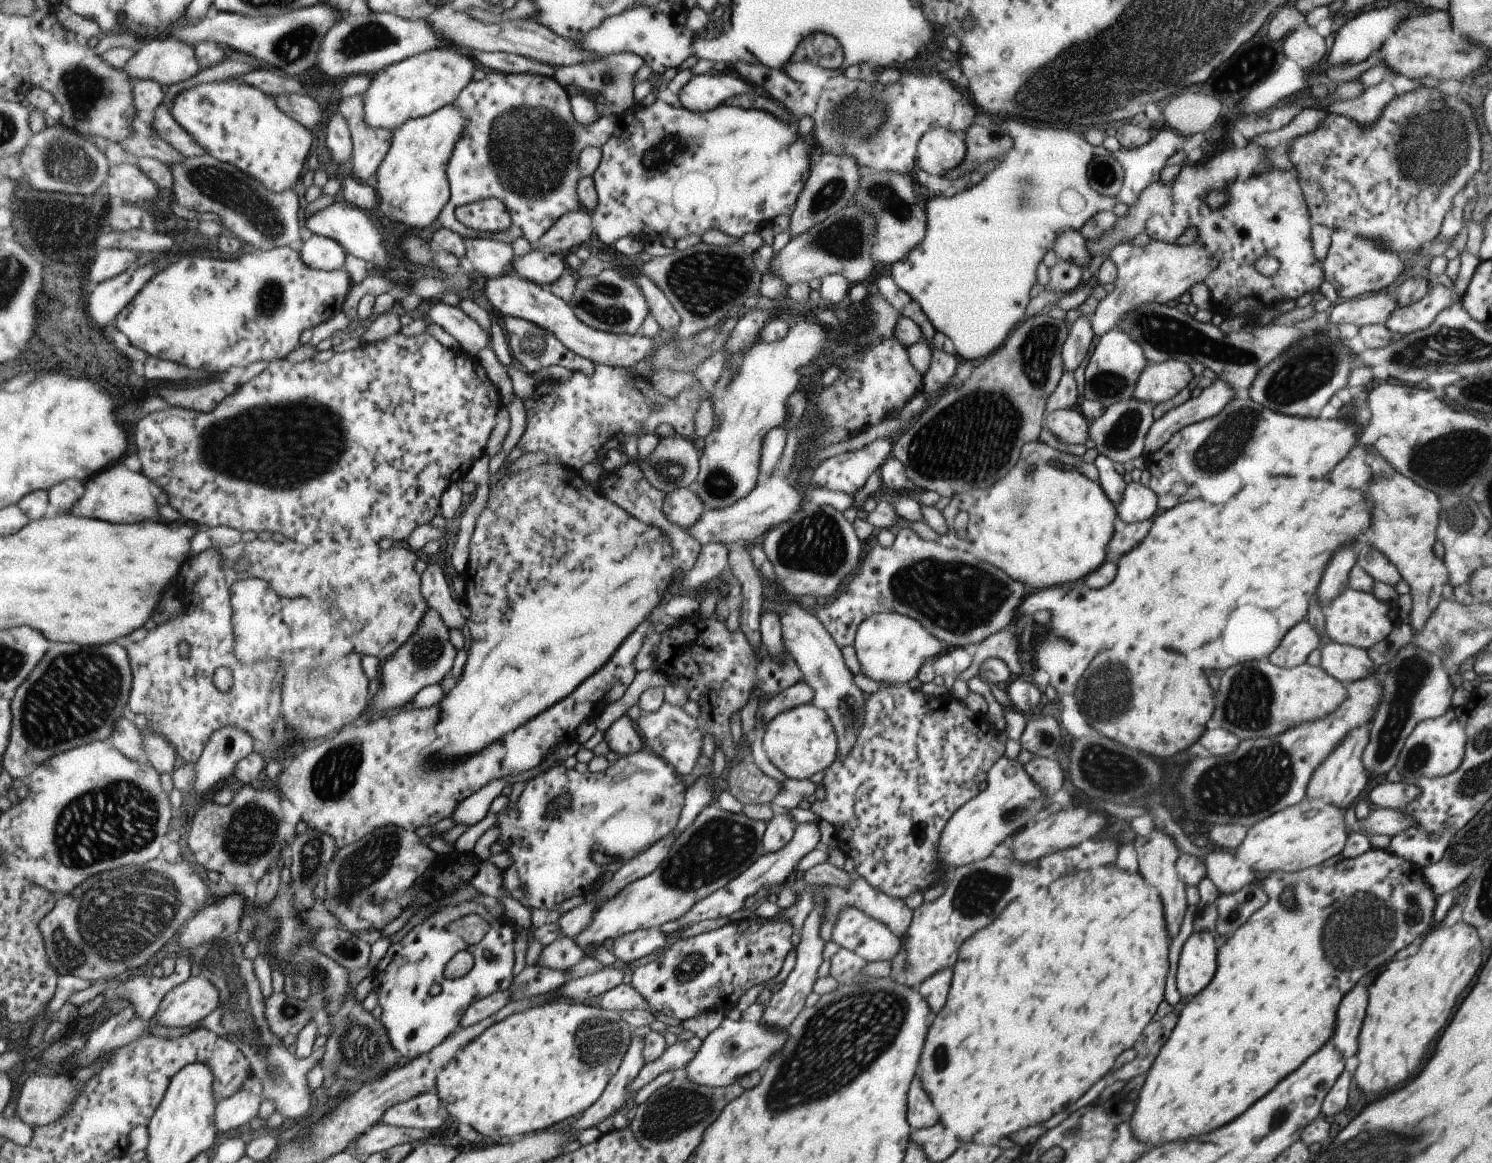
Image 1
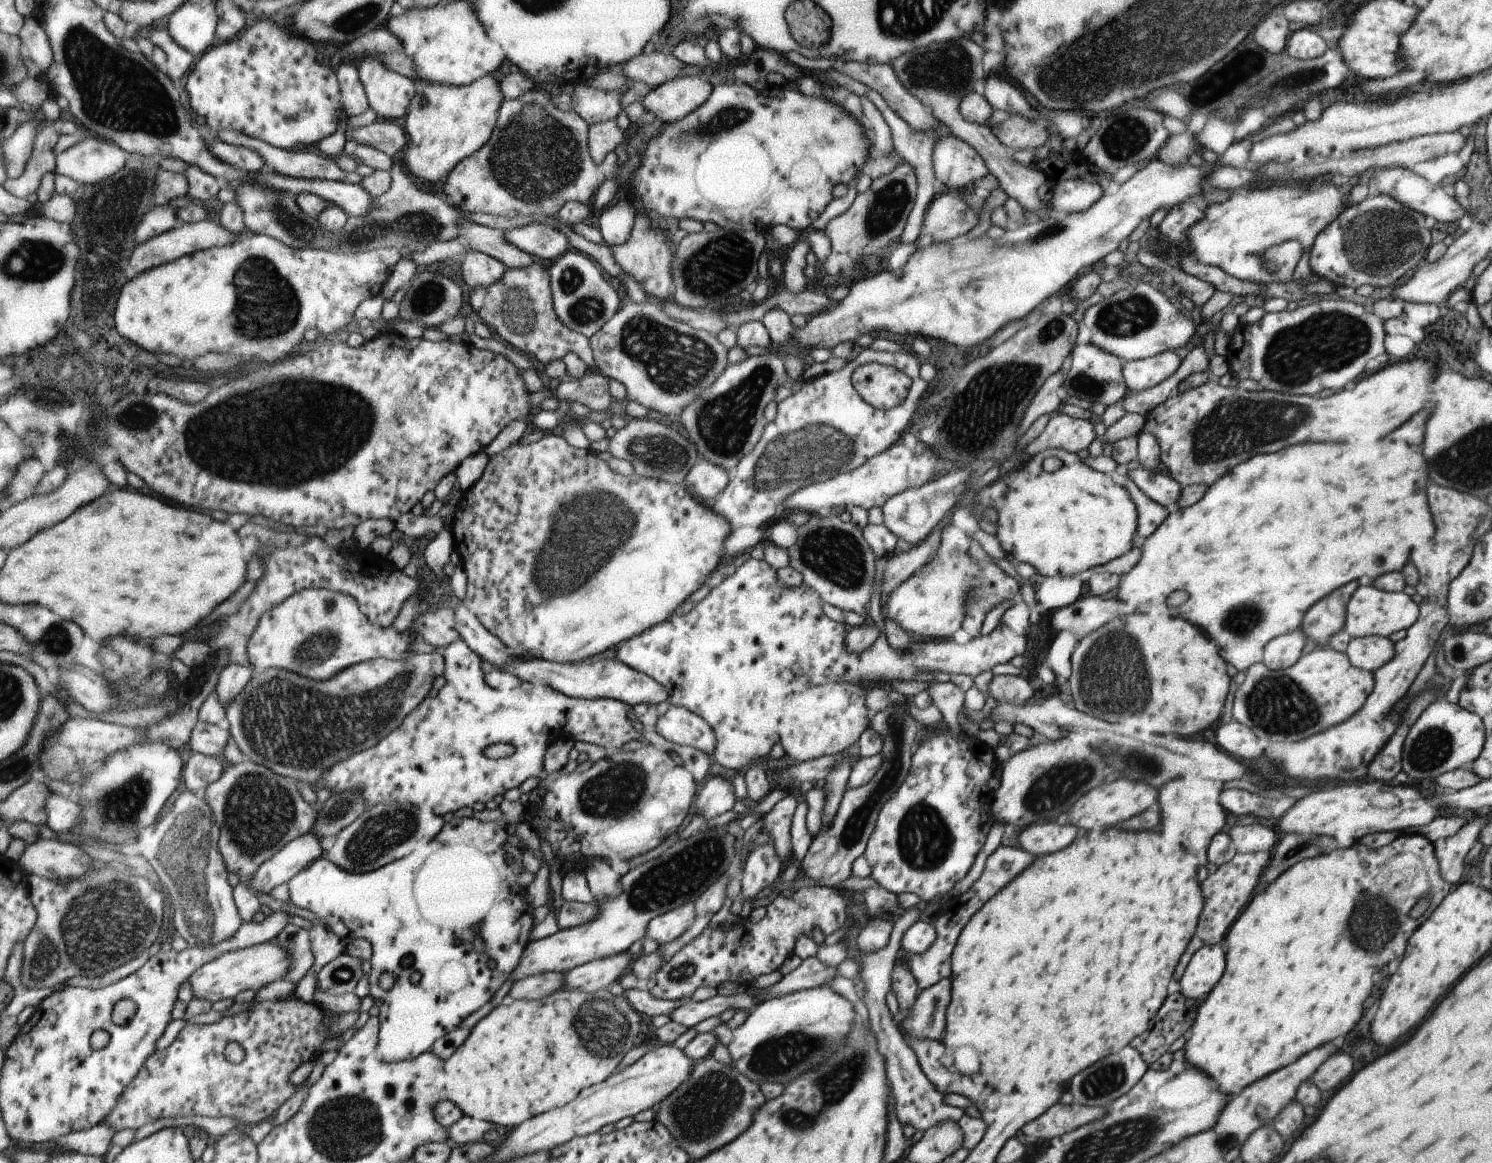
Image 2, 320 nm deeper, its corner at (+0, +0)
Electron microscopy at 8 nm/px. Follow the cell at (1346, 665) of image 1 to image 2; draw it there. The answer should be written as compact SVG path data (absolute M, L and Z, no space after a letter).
M1355 637L1350 638L1344 653L1353 668L1373 672L1393 658L1393 646L1387 637Z

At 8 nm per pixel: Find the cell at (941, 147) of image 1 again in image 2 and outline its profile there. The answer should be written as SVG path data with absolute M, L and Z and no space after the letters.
M953 135L941 136L935 142L931 168L936 181L951 189L973 185L988 174L979 154Z

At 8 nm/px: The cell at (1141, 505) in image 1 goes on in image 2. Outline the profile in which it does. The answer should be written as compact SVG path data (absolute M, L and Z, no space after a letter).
M1142 467L1129 471L1127 477L1149 497L1149 500L1157 502L1169 512L1176 510L1177 498L1182 487L1177 482L1173 482L1173 478L1147 471Z

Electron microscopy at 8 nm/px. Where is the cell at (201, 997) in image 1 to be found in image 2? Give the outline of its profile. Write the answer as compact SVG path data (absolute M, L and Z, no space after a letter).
M269 940L257 946L225 952L216 960L206 963L188 981L192 986L192 995L196 1000L205 1000L213 1004L223 999L236 999L247 990L261 990L263 986L283 980L291 970L291 958L285 948L276 940Z

